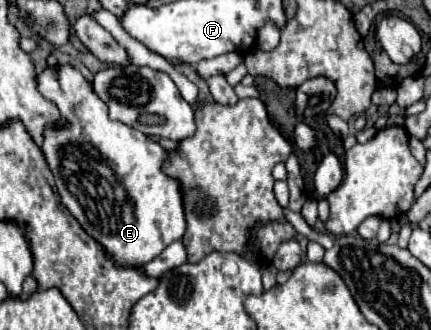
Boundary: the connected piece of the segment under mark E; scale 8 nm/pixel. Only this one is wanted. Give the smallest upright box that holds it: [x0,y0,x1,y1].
[36,64,186,266]

